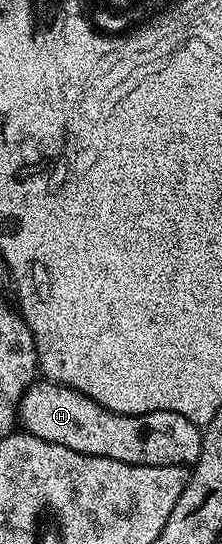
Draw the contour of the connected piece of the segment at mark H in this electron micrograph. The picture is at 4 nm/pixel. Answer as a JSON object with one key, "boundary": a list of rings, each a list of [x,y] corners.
{"boundary":[[[35,381],[18,406],[18,423],[27,435],[76,449],[76,453],[108,457],[128,465],[189,468],[200,457],[203,428],[180,413],[157,411],[143,415],[118,415],[92,397],[62,383]]]}

